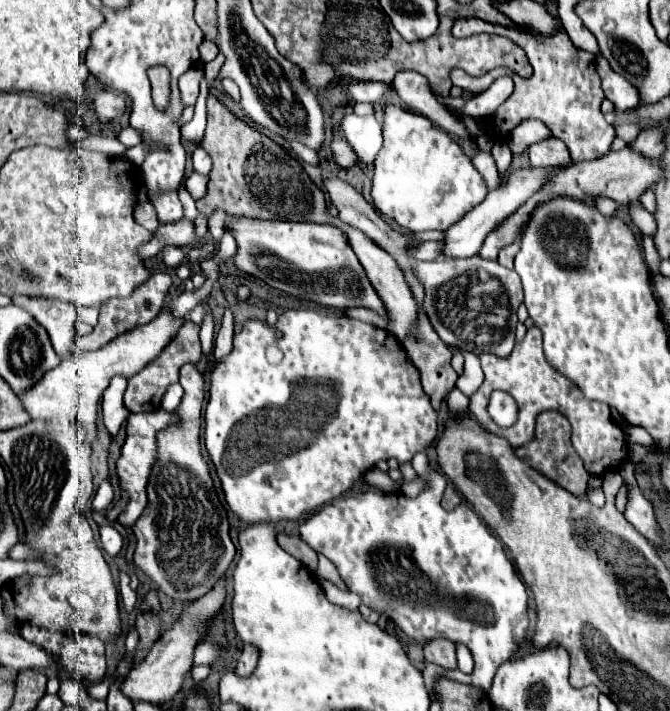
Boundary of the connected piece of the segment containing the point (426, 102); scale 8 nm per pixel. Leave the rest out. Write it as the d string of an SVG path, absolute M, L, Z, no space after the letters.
M401 70L401 72L397 72L395 80L393 80L393 86L395 86L399 98L411 110L427 116L429 120L433 120L437 126L441 126L447 132L453 132L453 134L457 134L461 138L471 138L467 134L467 130L463 128L463 124L455 116L451 116L437 102L437 98L431 92L431 86L429 86L427 78L421 76L419 72L413 72L413 70Z

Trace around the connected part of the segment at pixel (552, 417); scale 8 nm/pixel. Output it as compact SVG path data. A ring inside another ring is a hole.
M545 411L536 419L535 439L531 444L525 444L523 448L519 448L515 454L531 468L539 470L545 478L553 480L555 484L559 484L561 488L569 490L575 496L583 496L587 490L587 480L589 480L589 472L585 470L581 458L577 456L577 452L571 446L571 425L567 418L557 411ZM539 458L539 462L537 462ZM557 464L557 468L555 468Z

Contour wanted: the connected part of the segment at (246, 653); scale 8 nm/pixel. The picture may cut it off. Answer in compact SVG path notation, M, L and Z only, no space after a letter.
M245 644L245 648L243 648L243 654L241 654L241 660L239 660L239 664L237 664L235 672L237 672L237 674L241 674L241 676L247 676L247 674L251 674L251 672L255 670L257 662L259 662L257 648L255 648L255 646L249 646L249 644Z

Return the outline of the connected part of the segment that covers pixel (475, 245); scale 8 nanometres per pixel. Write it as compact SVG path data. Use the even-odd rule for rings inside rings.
M537 168L513 170L495 192L489 192L485 196L485 202L481 202L477 208L473 208L469 214L465 214L457 224L453 224L447 230L443 256L467 258L467 256L477 254L477 250L481 248L481 242L485 240L485 234L489 234L489 230L493 230L493 226L497 226L497 222L501 222L501 218L507 218L509 214L513 214L513 210L517 210L517 206L521 206L521 202L525 202L525 198L529 198L529 194L535 194L537 186L541 186L541 182L545 182L545 178L549 178L549 174L553 174L553 170L537 170Z

